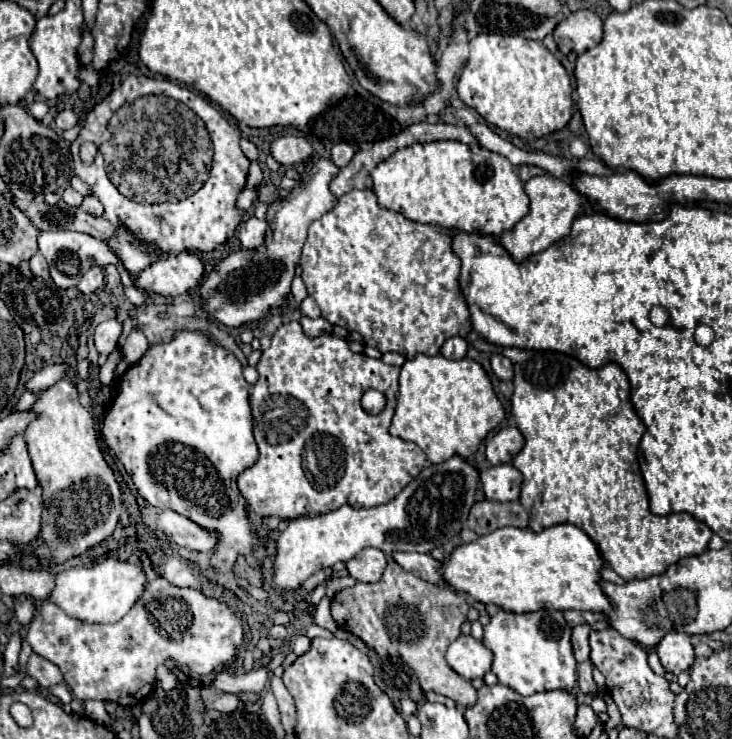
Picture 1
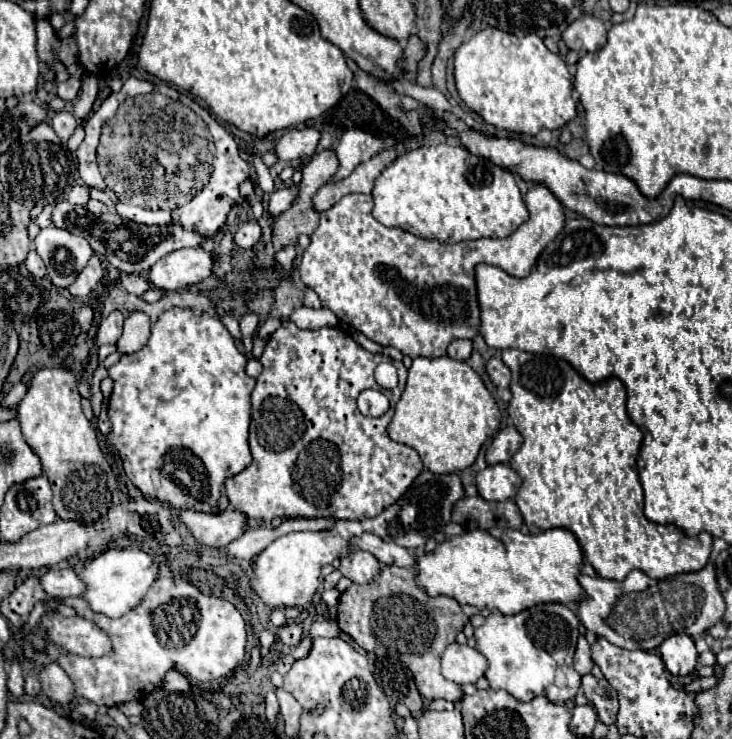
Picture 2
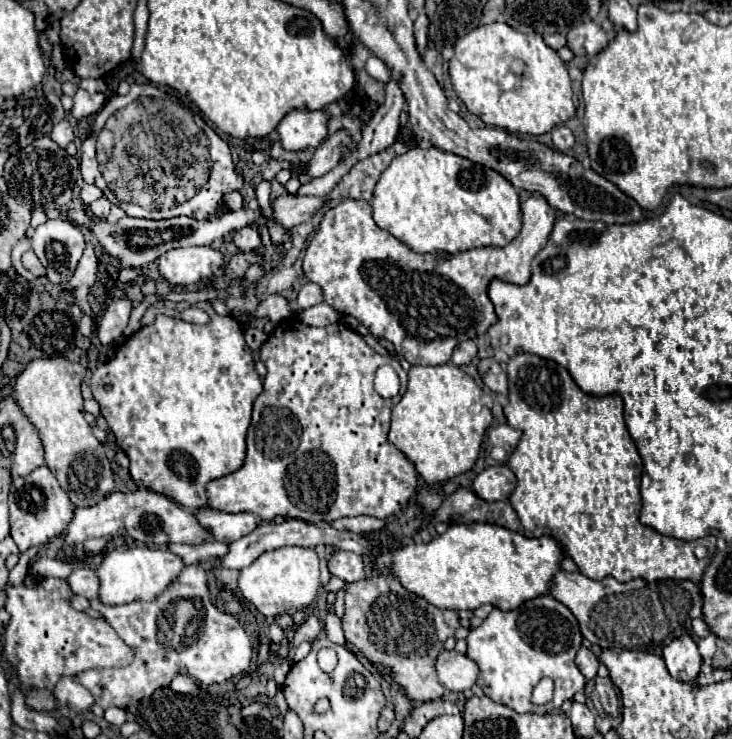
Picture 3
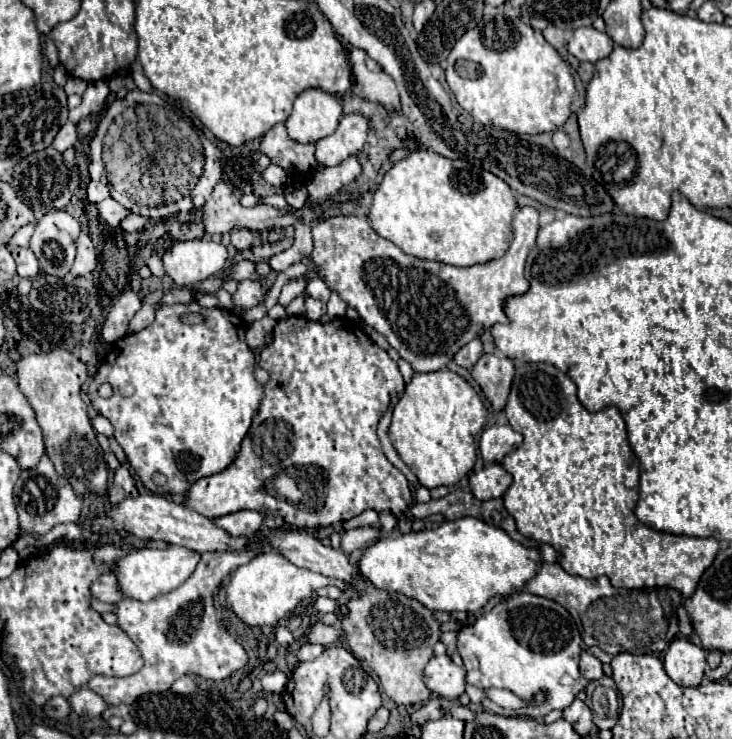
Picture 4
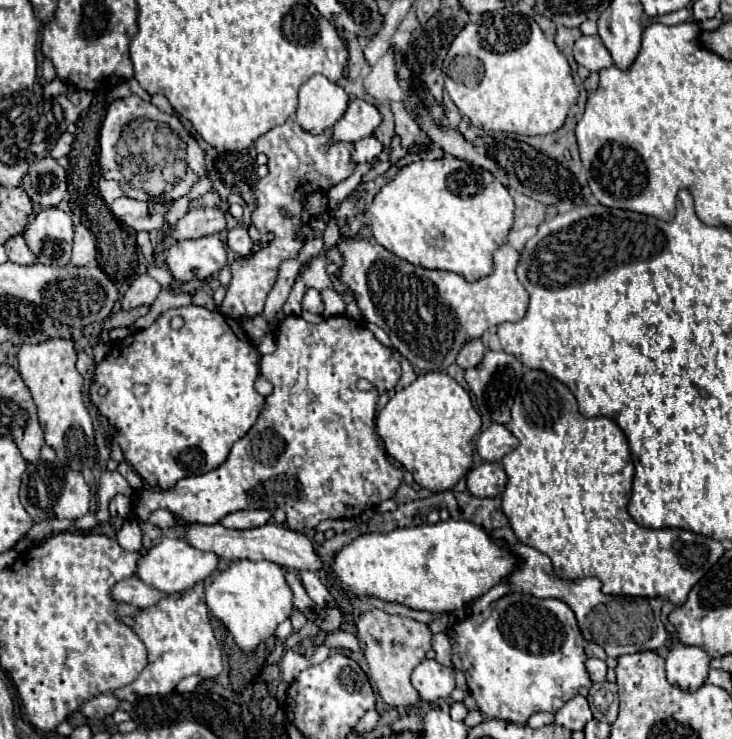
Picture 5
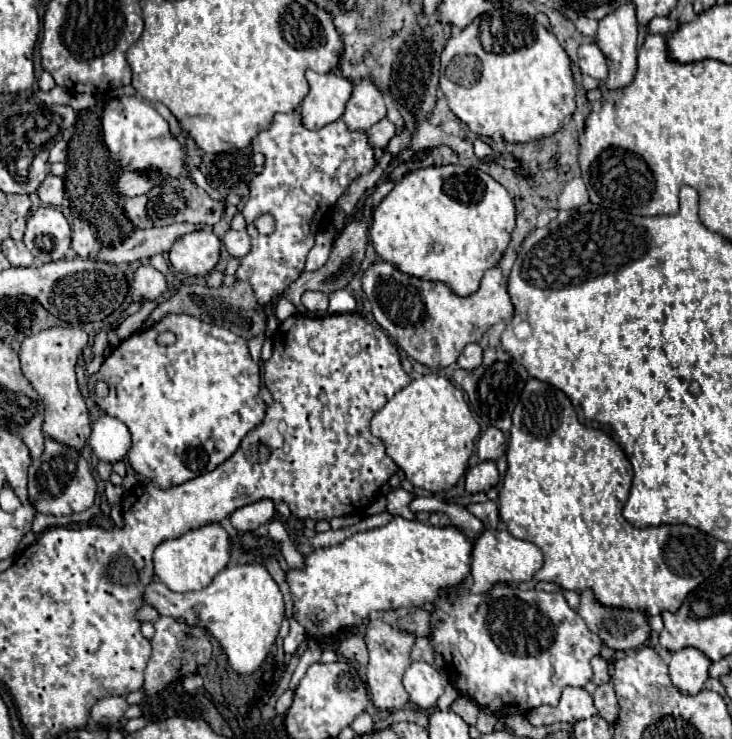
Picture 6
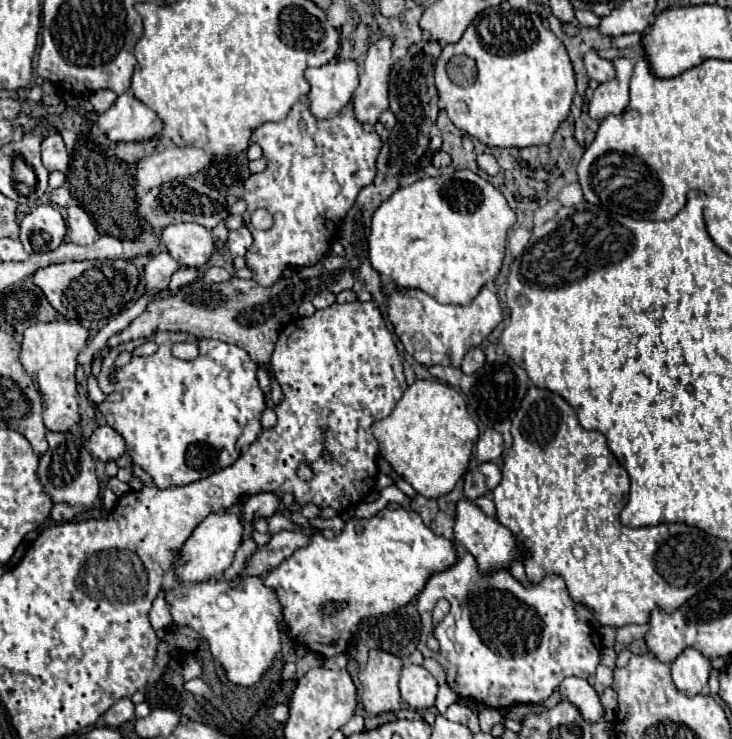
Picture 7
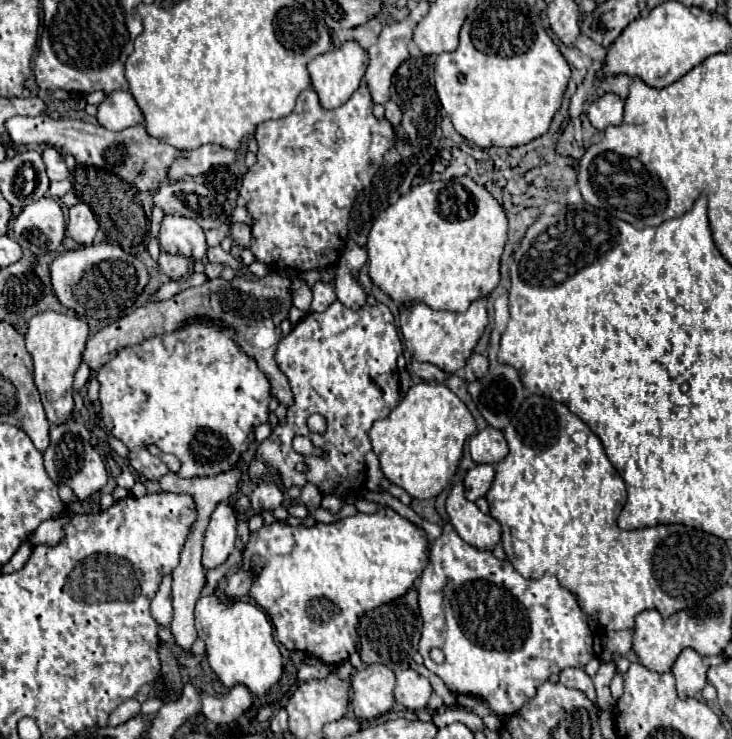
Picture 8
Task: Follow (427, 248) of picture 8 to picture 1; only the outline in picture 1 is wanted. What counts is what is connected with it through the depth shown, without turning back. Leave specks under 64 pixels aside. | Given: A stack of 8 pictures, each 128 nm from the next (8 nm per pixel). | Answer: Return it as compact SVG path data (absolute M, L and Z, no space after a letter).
M438 140L438 142L426 142L426 144L400 148L388 160L382 160L372 170L370 176L374 182L378 204L382 208L402 212L410 220L416 220L422 224L442 226L450 230L464 230L470 234L478 232L478 234L488 234L488 236L498 238L502 232L510 230L520 218L528 214L530 200L510 160L486 148L478 148L476 152L472 152L470 146L462 142L454 142L454 140Z

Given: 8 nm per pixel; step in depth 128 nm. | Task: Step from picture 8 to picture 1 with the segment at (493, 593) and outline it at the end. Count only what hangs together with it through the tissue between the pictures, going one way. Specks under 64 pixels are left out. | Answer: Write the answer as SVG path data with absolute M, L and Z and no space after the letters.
M498 610L490 624L484 626L484 646L492 650L492 672L500 684L516 690L522 696L532 696L544 690L572 690L576 686L578 662L572 654L570 626L558 610L538 610L514 614Z

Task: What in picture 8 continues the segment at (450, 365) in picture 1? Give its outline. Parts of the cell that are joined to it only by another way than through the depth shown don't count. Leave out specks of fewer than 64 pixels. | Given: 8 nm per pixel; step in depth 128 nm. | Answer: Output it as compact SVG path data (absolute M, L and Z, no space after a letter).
M414 384L388 418L374 422L368 436L384 476L404 488L412 498L436 498L454 482L466 438L476 432L476 422L464 402L444 384Z

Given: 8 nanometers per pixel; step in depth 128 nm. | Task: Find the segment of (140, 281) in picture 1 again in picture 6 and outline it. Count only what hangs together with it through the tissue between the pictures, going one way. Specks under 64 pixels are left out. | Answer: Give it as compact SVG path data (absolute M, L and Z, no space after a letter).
M198 230L178 238L170 248L170 264L188 276L206 276L220 260L220 240L212 230Z

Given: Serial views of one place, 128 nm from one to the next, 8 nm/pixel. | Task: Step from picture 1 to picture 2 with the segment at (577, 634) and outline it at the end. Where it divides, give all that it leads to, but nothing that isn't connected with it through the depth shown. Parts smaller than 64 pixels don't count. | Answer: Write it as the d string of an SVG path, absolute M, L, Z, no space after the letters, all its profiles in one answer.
M584 636L578 638L578 646L576 646L576 654L574 654L574 668L580 672L580 674L588 674L592 670L594 662L592 662L592 656L590 656L590 644Z

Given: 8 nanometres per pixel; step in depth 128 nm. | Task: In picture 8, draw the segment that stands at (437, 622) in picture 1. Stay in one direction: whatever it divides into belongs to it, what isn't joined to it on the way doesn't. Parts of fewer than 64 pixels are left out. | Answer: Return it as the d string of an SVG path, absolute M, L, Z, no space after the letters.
M370 664L352 678L352 710L356 718L372 720L394 706L394 672L384 664Z

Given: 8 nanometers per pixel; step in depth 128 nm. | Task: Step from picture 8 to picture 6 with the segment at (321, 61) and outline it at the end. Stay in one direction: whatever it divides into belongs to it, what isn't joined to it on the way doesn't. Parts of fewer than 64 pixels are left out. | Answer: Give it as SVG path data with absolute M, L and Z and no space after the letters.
M308 70L306 78L310 82L310 92L300 104L302 124L312 128L322 128L336 122L344 114L344 106L352 94L352 84L338 72L318 74Z

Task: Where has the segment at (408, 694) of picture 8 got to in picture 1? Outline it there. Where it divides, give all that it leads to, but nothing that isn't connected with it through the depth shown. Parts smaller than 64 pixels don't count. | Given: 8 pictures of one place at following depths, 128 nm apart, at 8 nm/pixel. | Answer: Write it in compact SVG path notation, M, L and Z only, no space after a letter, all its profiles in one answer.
M458 636L446 650L446 662L462 678L474 680L492 668L492 652L474 636Z

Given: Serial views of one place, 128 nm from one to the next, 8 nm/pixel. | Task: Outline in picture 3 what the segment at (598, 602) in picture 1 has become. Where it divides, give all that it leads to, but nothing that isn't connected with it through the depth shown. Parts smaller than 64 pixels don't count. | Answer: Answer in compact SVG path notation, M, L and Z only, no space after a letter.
M454 524L430 544L412 542L402 548L378 554L374 558L374 568L390 568L404 588L442 610L476 610L482 604L492 604L500 610L512 610L518 608L524 600L548 594L552 588L552 576L560 570L562 560L564 550L560 548L560 542L552 536L526 538L524 534L494 524Z

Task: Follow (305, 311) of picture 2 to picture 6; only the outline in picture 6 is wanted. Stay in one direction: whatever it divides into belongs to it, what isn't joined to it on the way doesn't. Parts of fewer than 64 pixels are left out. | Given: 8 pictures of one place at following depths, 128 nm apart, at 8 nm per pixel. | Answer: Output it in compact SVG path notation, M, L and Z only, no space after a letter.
M304 292L302 304L310 312L326 312L328 310L328 296L324 292Z

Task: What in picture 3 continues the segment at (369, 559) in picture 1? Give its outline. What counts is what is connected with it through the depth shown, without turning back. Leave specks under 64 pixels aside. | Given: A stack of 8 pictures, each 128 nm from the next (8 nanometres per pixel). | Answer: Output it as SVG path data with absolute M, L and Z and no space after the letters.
M344 550L334 552L332 560L328 562L328 568L330 568L332 576L338 576L346 582L360 582L366 578L364 558L354 552L344 552Z

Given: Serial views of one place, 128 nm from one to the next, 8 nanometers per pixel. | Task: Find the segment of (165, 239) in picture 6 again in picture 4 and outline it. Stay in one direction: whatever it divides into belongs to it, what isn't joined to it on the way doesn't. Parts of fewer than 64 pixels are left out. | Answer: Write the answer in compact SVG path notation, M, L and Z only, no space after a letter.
M220 182L210 200L204 204L202 208L202 222L206 226L206 232L210 236L216 236L216 234L226 234L234 228L248 228L248 230L258 230L258 232L264 232L264 230L286 230L286 228L292 228L298 220L296 216L290 212L290 210L284 210L284 208L276 208L276 206L268 206L268 204L260 204L260 206L254 206L254 208L244 208L240 204L240 200L234 196L234 192L224 184Z

